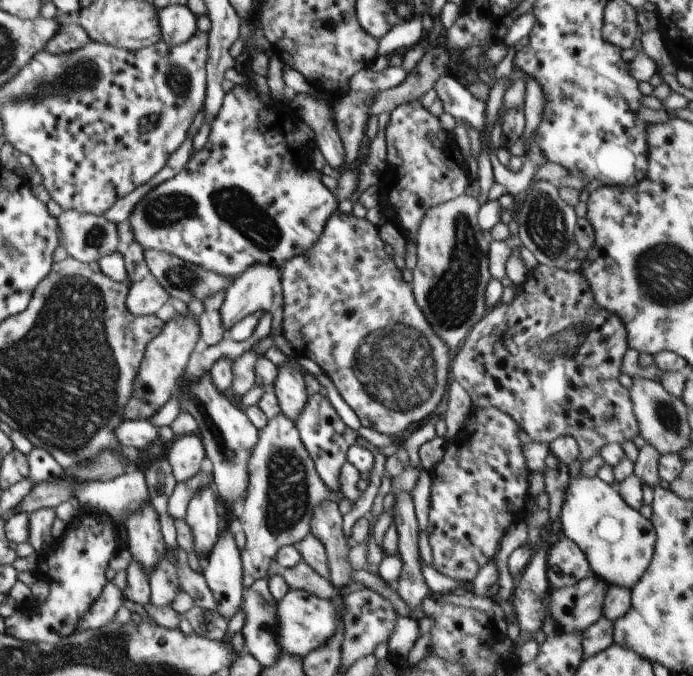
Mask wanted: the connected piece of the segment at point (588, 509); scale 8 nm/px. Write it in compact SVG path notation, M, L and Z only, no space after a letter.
M580 475L577 479L571 479L559 518L557 525L561 525L563 534L573 540L589 559L591 573L608 586L618 585L632 590L650 566L657 541L654 525L640 511L625 503L616 486L606 484L596 476L585 478Z

